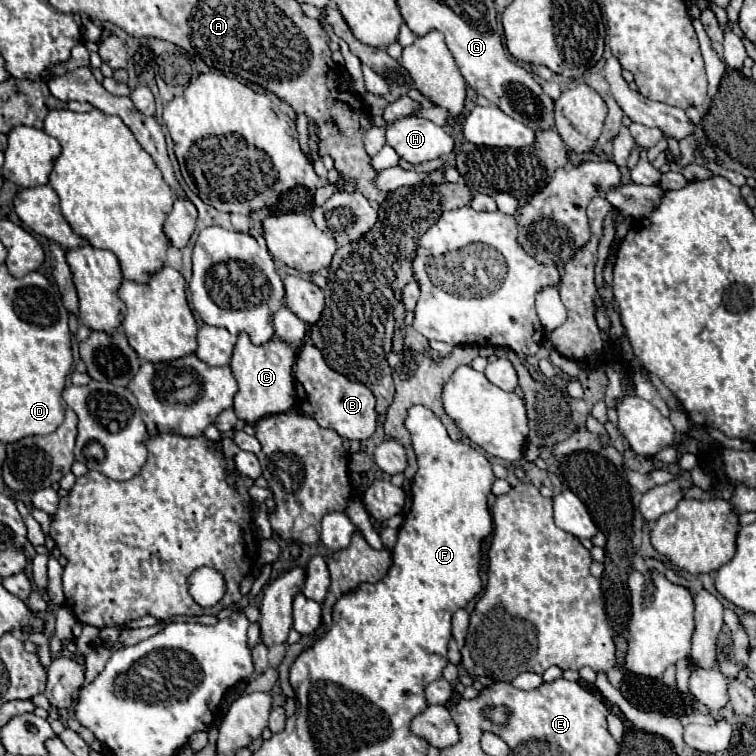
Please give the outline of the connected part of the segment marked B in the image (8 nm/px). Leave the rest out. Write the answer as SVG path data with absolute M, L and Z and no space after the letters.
M303 343L295 359L295 391L303 415L313 417L323 429L333 429L341 439L367 441L375 433L377 413L375 413L375 395L363 385L349 381L341 373L333 371L323 353L311 343Z

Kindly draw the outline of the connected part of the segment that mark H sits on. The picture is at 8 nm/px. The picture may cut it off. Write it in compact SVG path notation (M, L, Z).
M419 117L393 121L385 131L385 139L387 145L411 165L445 157L453 151L451 135L443 127Z

